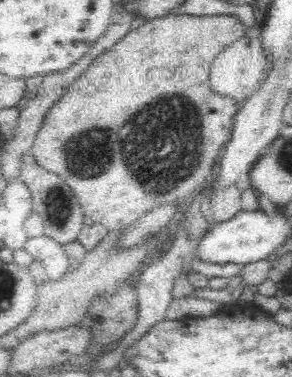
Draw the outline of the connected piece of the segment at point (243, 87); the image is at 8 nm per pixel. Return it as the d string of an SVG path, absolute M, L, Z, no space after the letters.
M256 33L251 36L245 34L223 51L220 51L220 55L212 62L212 66L210 66L210 86L218 95L224 95L224 97L242 103L260 90L262 84L268 78L270 68L272 68L270 55L268 55L267 50L263 50L261 38Z

